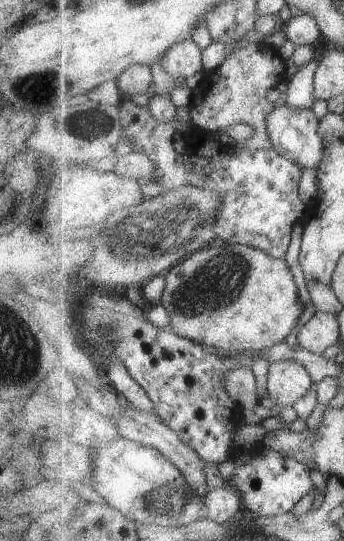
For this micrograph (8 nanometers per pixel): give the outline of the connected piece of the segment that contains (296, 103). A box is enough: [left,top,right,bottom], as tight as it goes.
[284,54,323,110]

